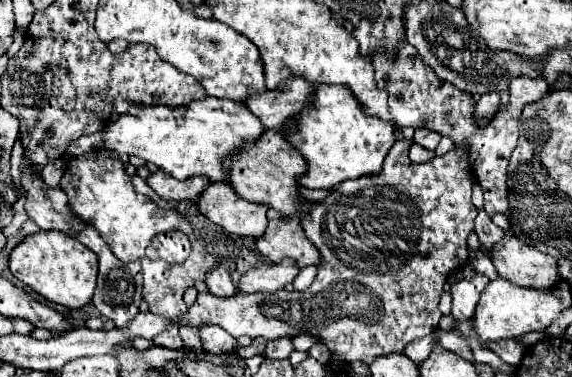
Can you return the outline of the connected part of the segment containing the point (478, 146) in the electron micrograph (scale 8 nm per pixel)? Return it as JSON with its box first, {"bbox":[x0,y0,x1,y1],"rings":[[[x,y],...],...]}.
{"bbox":[371,41,549,217],"rings":[[[407,41],[399,43],[399,51],[395,53],[383,53],[383,49],[379,49],[379,53],[375,53],[371,61],[375,69],[377,87],[389,93],[389,109],[395,119],[395,125],[413,127],[413,129],[425,127],[435,133],[441,133],[443,137],[453,139],[457,147],[467,145],[469,157],[473,161],[471,171],[475,175],[475,181],[481,185],[485,193],[487,215],[493,217],[497,213],[503,213],[509,217],[511,205],[507,201],[507,195],[509,195],[507,165],[517,145],[519,117],[527,103],[535,103],[539,101],[539,97],[545,97],[549,93],[549,85],[541,77],[537,79],[521,77],[521,79],[510,81],[510,103],[507,109],[498,111],[485,127],[479,127],[473,119],[473,111],[475,111],[473,95],[455,89],[455,85],[447,85],[447,81],[439,81],[439,77],[435,77],[435,73],[431,73],[431,69],[425,67],[417,49],[411,43]]]}

